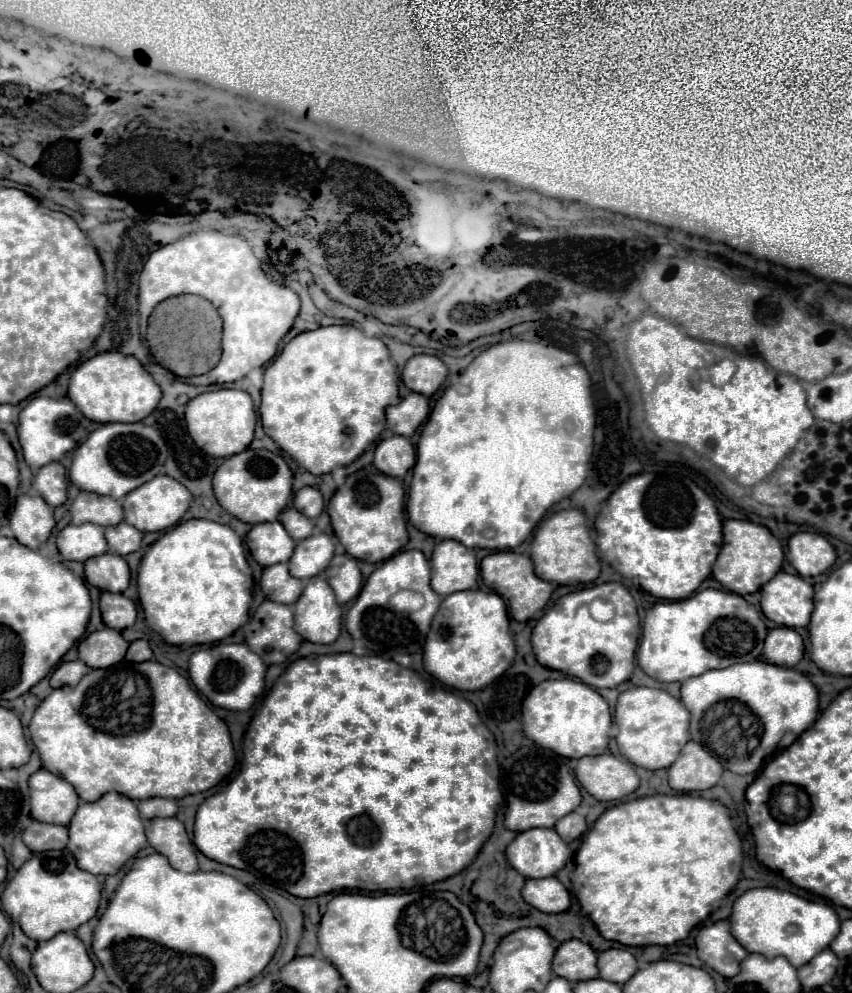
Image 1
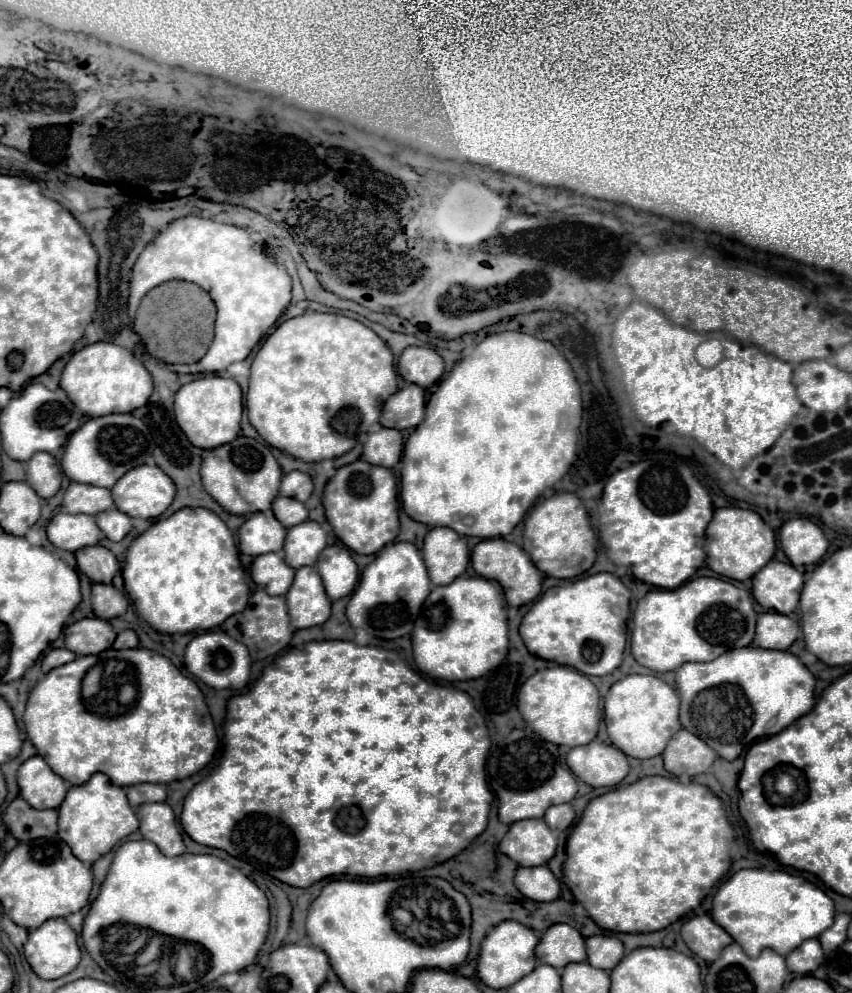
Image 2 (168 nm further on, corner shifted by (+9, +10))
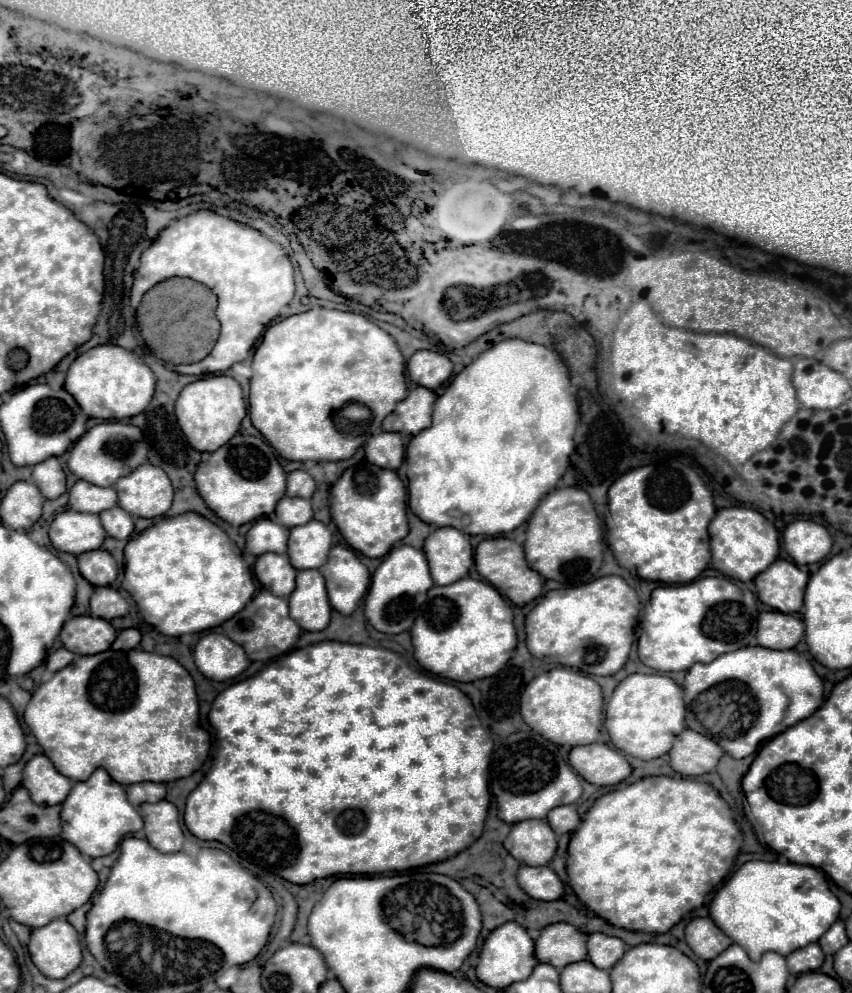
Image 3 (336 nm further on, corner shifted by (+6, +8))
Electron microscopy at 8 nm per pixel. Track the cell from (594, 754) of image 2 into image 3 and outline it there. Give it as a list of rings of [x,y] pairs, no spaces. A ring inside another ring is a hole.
[[[602,742],[572,748],[570,764],[584,780],[596,786],[614,786],[632,772],[628,760]]]

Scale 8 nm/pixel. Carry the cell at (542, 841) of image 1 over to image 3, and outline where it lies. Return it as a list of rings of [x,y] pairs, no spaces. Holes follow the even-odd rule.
[[[524,820],[512,826],[504,848],[520,864],[546,866],[556,854],[556,834],[546,820]]]

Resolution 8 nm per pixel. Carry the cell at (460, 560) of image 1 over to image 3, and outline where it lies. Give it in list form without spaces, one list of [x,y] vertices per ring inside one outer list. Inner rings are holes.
[[[450,526],[438,528],[426,538],[424,554],[434,584],[452,584],[464,578],[474,562],[470,538]]]

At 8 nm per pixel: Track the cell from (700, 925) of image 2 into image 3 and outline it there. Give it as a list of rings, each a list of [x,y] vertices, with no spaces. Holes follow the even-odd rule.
[[[694,918],[686,926],[686,942],[692,948],[692,952],[702,960],[714,960],[724,948],[732,944],[732,940],[716,928],[716,924],[710,918]]]

